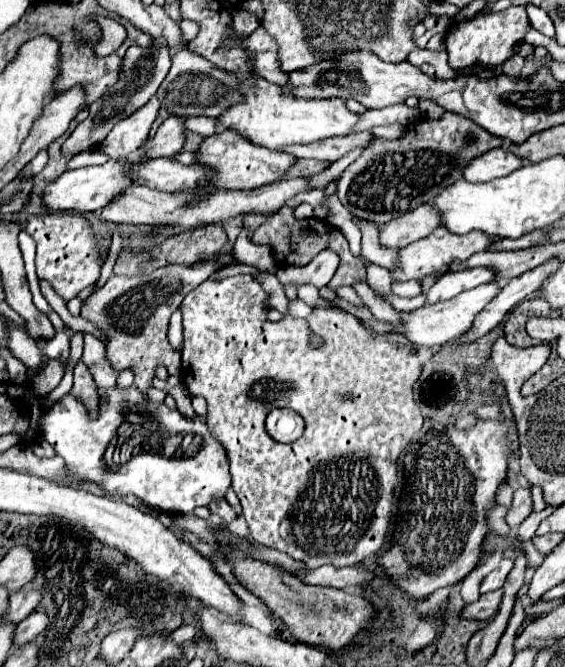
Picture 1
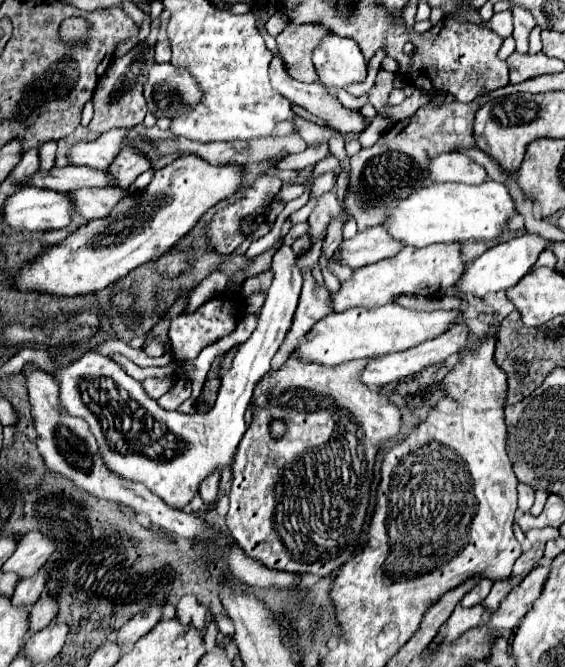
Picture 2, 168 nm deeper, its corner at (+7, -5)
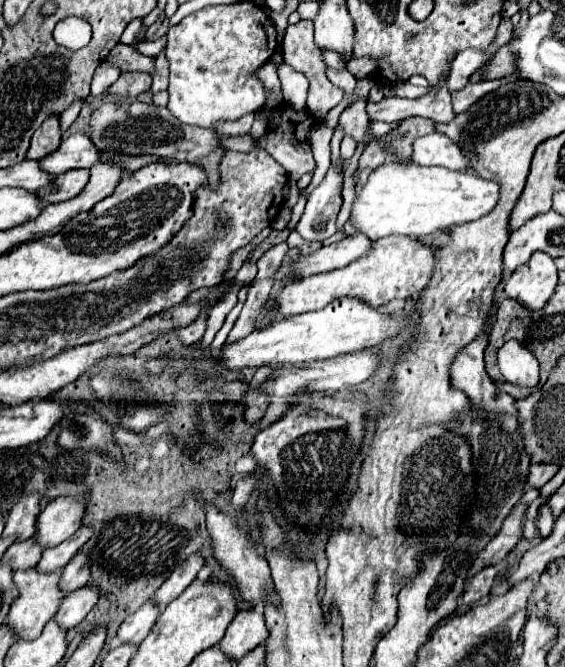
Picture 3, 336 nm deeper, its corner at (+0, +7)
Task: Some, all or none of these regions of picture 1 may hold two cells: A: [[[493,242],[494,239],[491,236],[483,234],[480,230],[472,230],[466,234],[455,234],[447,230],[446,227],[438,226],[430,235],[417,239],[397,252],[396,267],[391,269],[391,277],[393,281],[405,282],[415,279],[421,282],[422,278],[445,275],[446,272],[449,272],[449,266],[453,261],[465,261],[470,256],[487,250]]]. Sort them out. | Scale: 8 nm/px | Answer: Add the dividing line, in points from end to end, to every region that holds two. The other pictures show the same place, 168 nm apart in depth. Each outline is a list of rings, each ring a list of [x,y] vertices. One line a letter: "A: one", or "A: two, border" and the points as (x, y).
A: one

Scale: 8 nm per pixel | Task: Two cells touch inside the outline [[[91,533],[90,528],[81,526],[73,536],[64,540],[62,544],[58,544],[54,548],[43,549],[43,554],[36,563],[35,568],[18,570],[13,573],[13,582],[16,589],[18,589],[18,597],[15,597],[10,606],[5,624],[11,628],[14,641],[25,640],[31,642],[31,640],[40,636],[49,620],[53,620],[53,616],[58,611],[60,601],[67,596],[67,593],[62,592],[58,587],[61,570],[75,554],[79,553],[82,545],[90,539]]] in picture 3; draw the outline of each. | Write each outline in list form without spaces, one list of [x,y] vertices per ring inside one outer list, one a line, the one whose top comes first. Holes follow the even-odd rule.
[[[81,526],[73,536],[64,540],[62,544],[54,548],[43,549],[40,560],[36,563],[36,571],[42,574],[61,571],[68,562],[79,553],[82,545],[91,537],[91,529],[87,526]]]
[[[35,568],[18,570],[13,573],[13,582],[18,589],[18,597],[15,597],[10,606],[5,624],[11,628],[14,641],[25,640],[31,642],[31,640],[40,636],[49,620],[53,620],[60,601],[67,596],[67,593],[62,592],[58,587],[60,574],[61,571],[42,574],[38,573]]]

